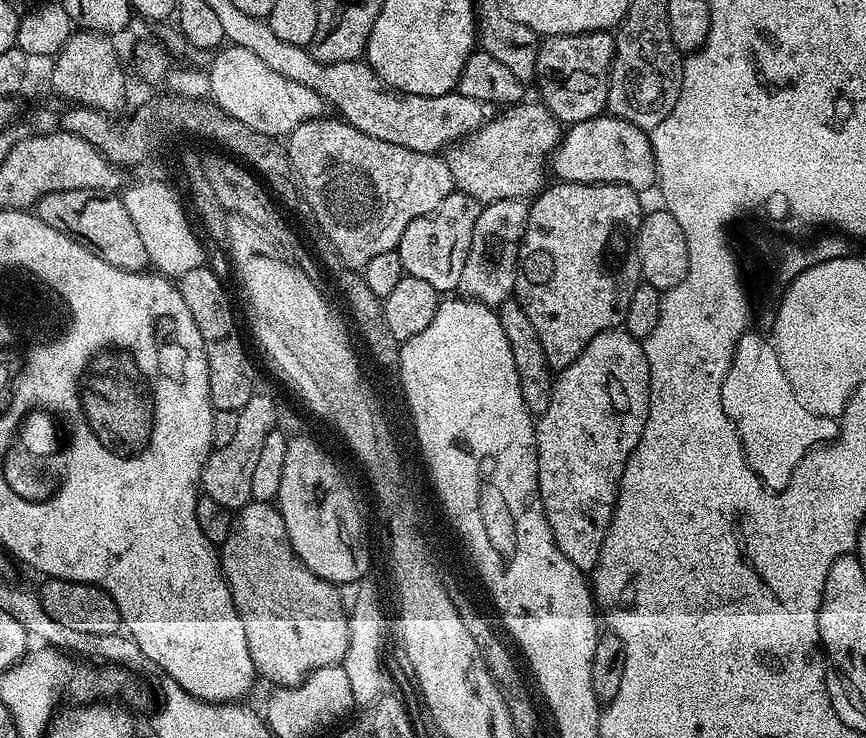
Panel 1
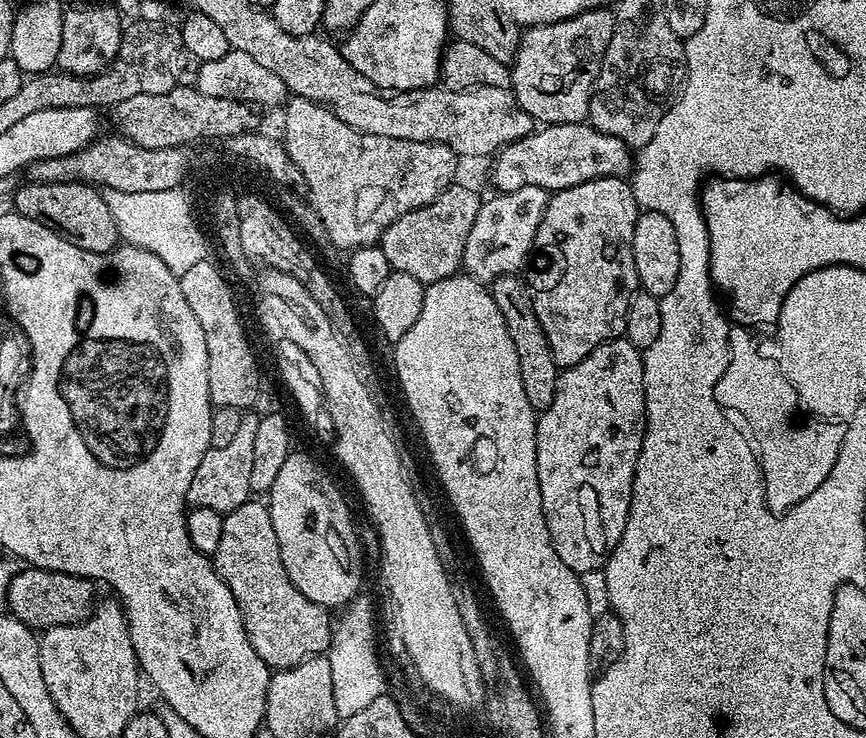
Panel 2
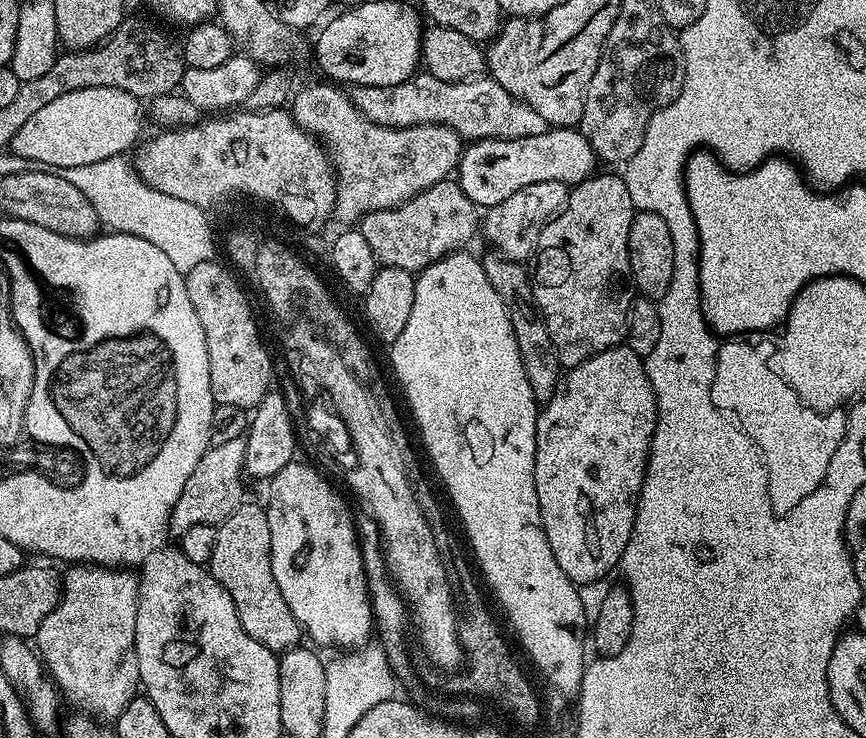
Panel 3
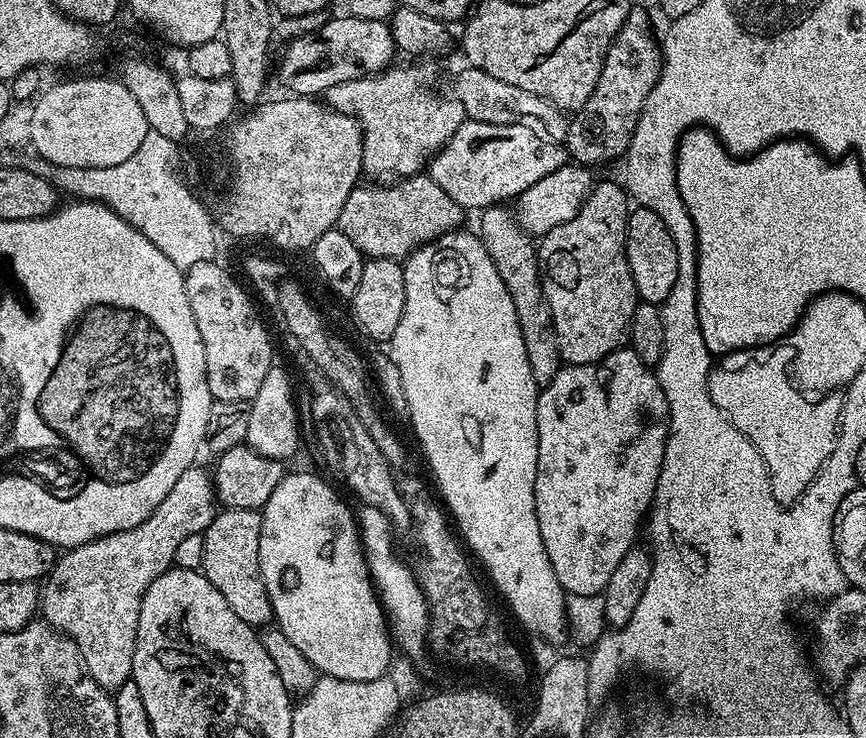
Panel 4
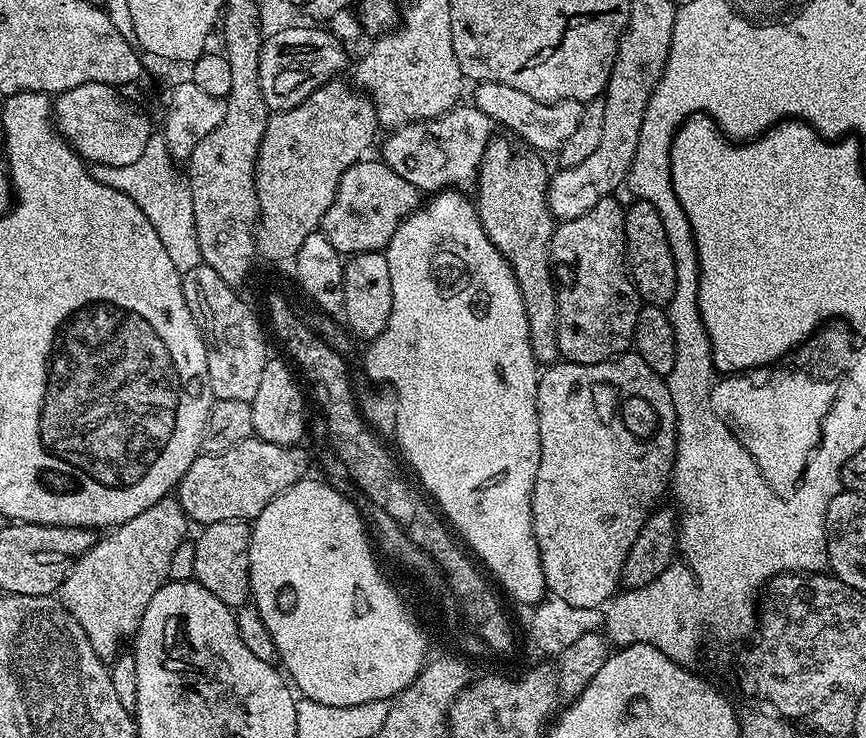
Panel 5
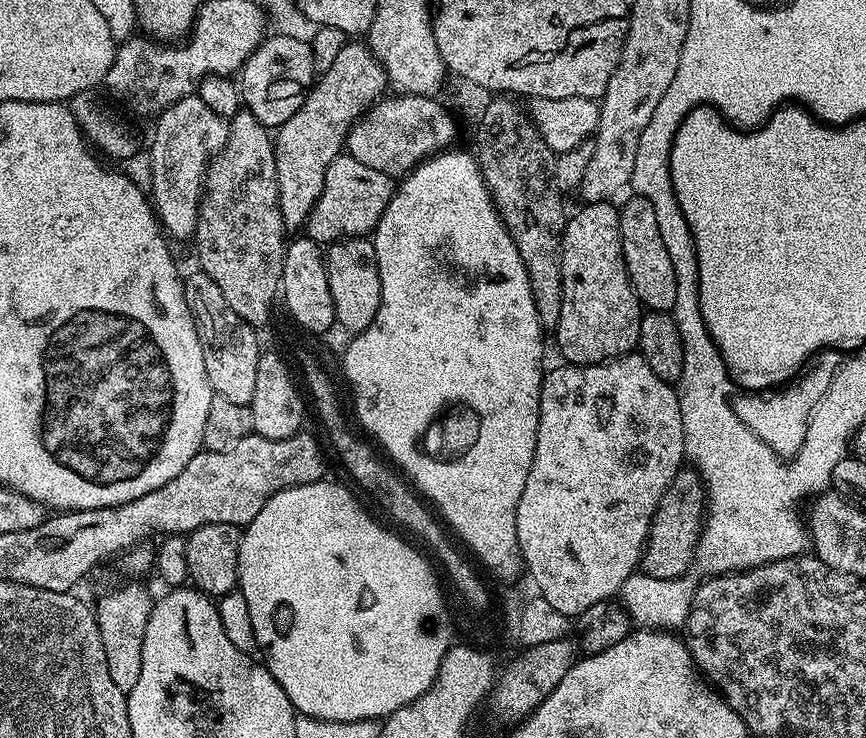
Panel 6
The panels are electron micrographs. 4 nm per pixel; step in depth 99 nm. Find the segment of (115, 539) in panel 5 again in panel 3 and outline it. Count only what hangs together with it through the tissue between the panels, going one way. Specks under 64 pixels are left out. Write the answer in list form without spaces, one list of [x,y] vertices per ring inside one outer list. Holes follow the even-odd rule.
[[[244,436],[208,447],[206,454],[202,454],[198,466],[194,466],[194,470],[190,473],[186,486],[182,486],[182,494],[178,498],[178,502],[174,502],[172,517],[168,520],[168,527],[173,537],[178,538],[186,530],[190,530],[190,526],[199,524],[218,526],[223,520],[230,518],[230,514],[234,514],[238,505],[245,503],[245,458],[246,439]],[[74,564],[67,569],[69,572],[63,573],[60,598],[53,610],[46,618],[42,619],[42,624],[38,627],[34,637],[34,648],[38,653],[51,683],[62,693],[63,699],[68,699],[70,703],[77,704],[81,713],[87,714],[100,722],[115,722],[120,717],[122,710],[141,691],[140,671],[138,670],[138,654],[136,653],[136,619],[138,618],[138,598],[140,597],[140,582],[137,573],[123,568],[105,568],[99,564]]]

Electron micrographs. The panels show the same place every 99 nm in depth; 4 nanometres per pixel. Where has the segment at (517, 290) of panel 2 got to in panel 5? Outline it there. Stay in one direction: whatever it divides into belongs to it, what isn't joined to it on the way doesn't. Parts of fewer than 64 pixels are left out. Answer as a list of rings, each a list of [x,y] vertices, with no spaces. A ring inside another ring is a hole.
[[[504,134],[493,135],[490,143],[484,147],[480,172],[476,175],[474,185],[476,213],[482,222],[482,230],[486,230],[490,242],[494,242],[502,258],[506,258],[510,270],[514,270],[514,278],[522,294],[522,306],[526,306],[526,322],[530,322],[530,350],[534,350],[536,363],[540,366],[551,366],[561,359],[561,355],[558,346],[558,298],[552,271],[552,234],[556,230],[557,221],[548,205],[550,168],[544,165],[545,157],[539,151],[531,152],[528,149],[531,147],[507,135],[500,135]]]

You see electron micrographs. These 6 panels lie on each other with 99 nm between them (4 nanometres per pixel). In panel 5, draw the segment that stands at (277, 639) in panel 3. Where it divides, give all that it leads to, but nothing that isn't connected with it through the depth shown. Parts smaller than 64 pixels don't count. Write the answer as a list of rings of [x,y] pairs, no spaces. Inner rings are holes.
[[[227,520],[205,524],[199,529],[200,537],[195,537],[194,543],[194,579],[201,584],[214,598],[235,610],[250,600],[250,538],[252,530],[247,520]]]

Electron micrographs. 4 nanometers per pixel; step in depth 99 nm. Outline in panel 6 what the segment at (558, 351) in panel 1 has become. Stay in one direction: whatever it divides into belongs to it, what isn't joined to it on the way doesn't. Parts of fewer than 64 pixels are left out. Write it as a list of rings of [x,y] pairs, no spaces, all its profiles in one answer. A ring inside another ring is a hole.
[[[599,200],[593,204],[585,203],[584,208],[580,208],[576,213],[567,217],[564,225],[564,241],[560,247],[560,261],[562,262],[562,314],[558,318],[554,329],[556,344],[560,347],[560,352],[565,356],[567,363],[572,366],[583,366],[586,364],[607,364],[609,360],[616,359],[617,356],[627,356],[640,343],[640,318],[642,315],[642,305],[636,296],[636,291],[632,289],[632,283],[626,270],[626,262],[622,254],[622,238],[620,237],[620,209],[615,203],[607,200]]]

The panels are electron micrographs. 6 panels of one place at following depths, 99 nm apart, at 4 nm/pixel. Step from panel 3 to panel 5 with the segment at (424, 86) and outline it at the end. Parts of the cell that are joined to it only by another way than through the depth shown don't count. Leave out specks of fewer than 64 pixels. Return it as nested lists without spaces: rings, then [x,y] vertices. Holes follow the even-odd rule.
[[[485,80],[477,83],[476,100],[474,106],[478,110],[482,110],[482,114],[486,114],[492,119],[493,125],[500,124],[509,133],[520,132],[519,139],[524,142],[532,142],[528,140],[536,140],[540,136],[539,151],[544,154],[559,153],[560,148],[566,142],[566,138],[570,138],[570,134],[574,134],[574,130],[578,130],[578,122],[582,122],[582,114],[584,113],[584,104],[579,100],[539,100],[538,98],[530,98],[530,94],[526,94],[522,90],[514,90],[514,86],[502,86],[502,82],[493,82],[493,80]]]

